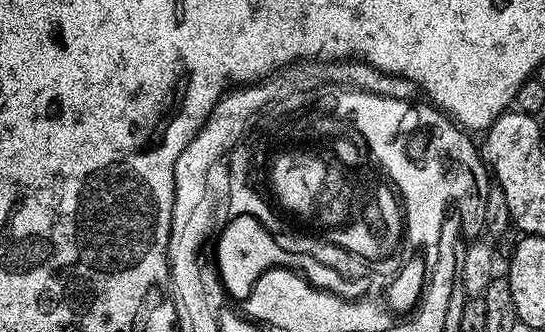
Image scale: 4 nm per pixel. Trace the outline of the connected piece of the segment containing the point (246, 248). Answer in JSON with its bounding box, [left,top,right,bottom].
[217,215,351,300]

